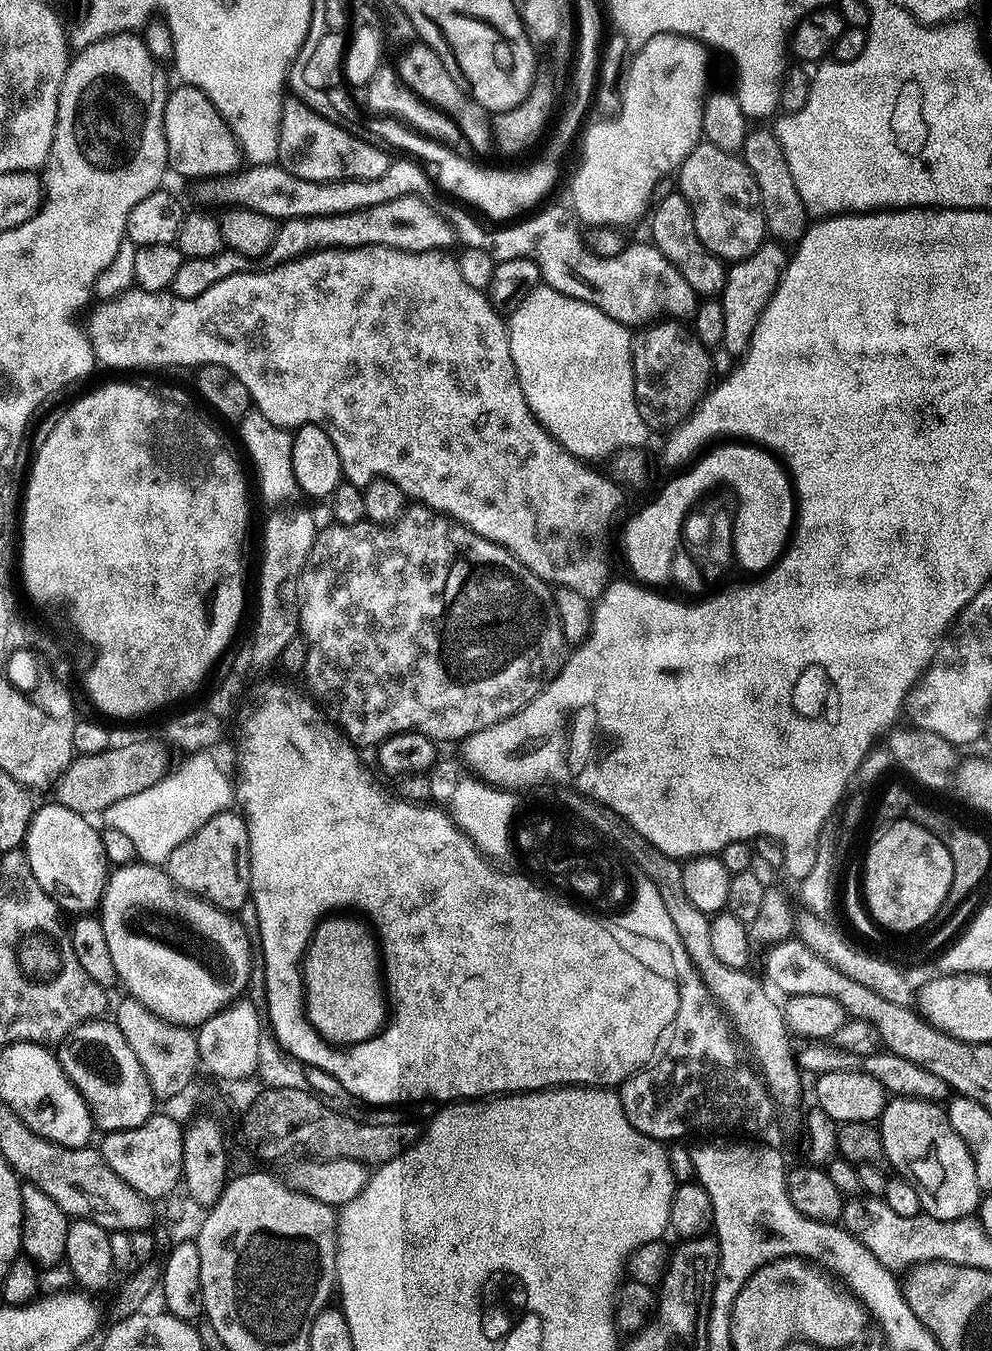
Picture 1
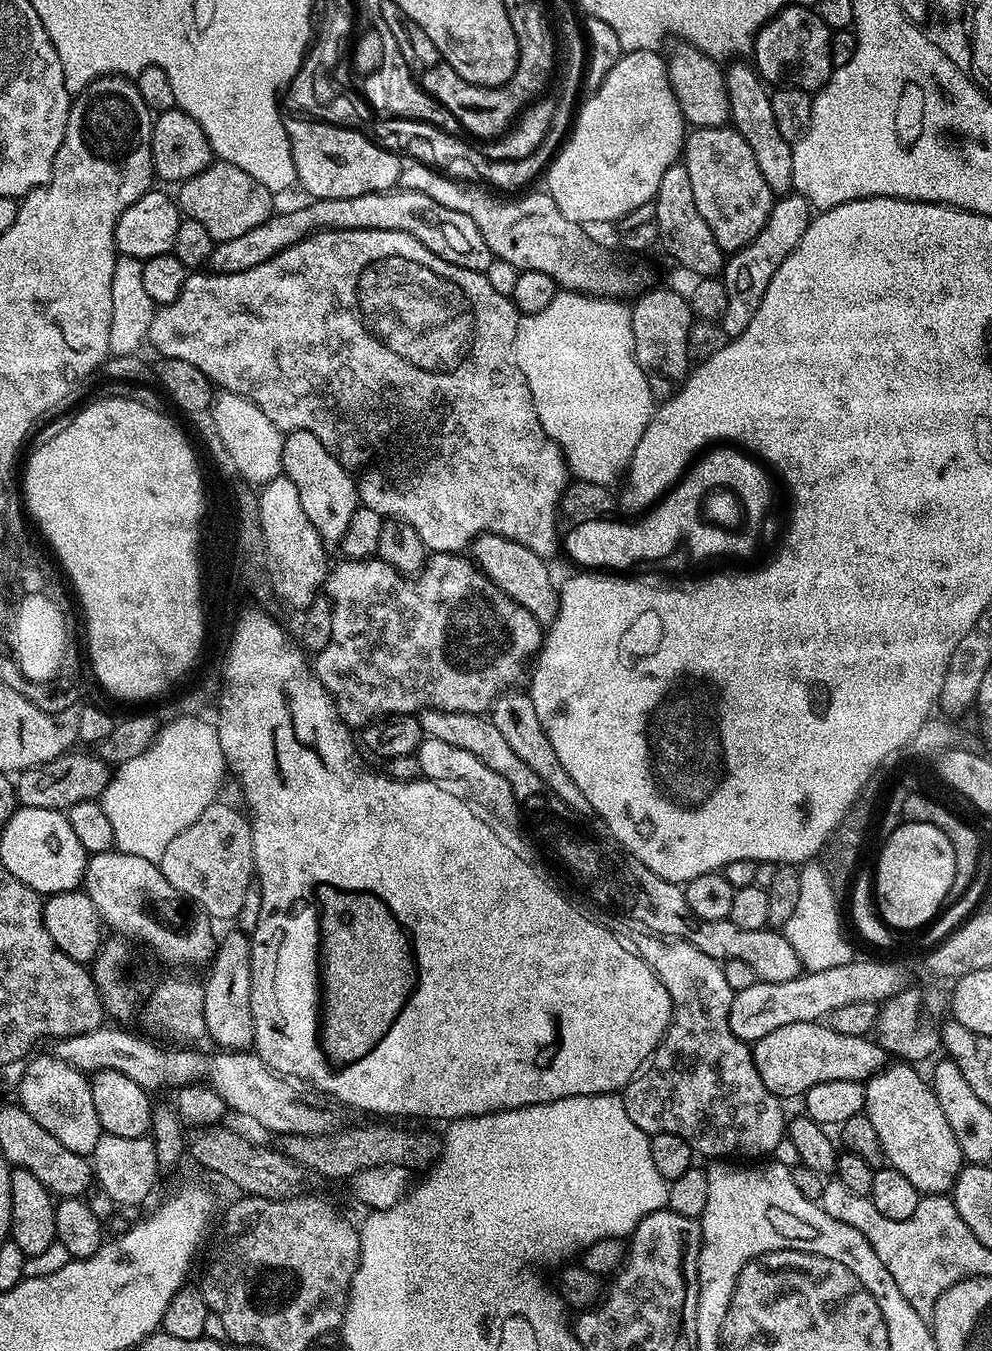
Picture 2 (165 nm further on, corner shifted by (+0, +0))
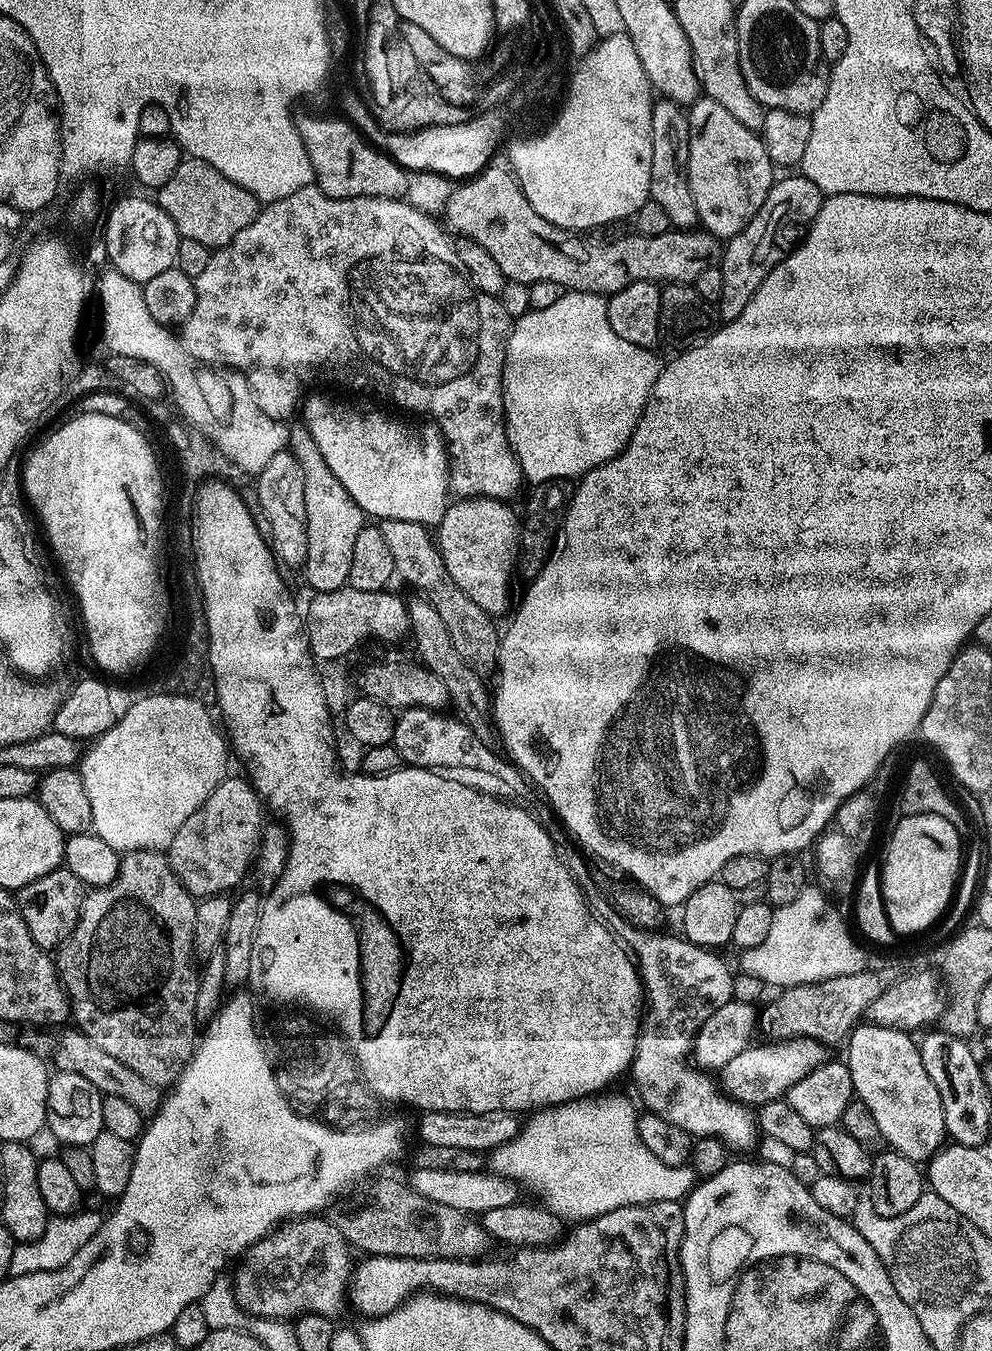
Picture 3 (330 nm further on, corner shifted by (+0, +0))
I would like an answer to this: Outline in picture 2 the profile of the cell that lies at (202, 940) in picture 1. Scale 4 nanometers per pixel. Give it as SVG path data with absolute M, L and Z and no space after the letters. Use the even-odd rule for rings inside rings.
M119 850L97 852L87 857L82 884L88 897L100 911L101 921L105 925L113 923L118 928L124 928L124 931L131 932L134 936L144 936L144 940L156 944L156 948L160 948L160 952L164 952L164 957L167 957L170 962L175 961L179 966L185 966L185 964L207 965L216 955L217 933L214 931L211 936L208 936L208 933L214 930L212 917L203 908L177 894L174 886L170 886L170 882L166 882L166 878L160 873L159 863Z

